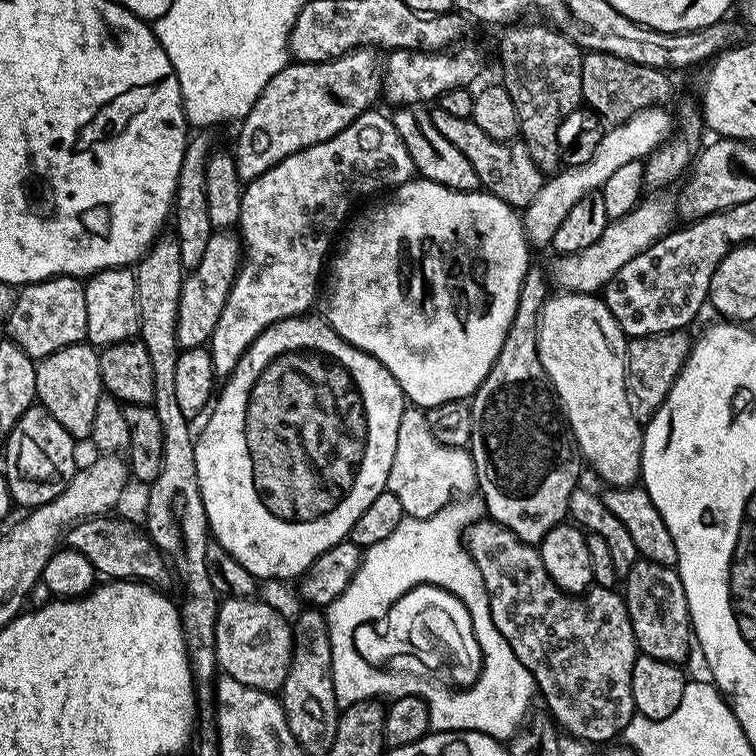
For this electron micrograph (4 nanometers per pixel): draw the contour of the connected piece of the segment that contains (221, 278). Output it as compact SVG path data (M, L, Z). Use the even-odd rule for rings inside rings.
M228 230L213 231L210 242L206 242L206 254L202 262L185 275L182 294L178 298L178 318L176 319L176 343L181 349L203 348L212 339L214 326L226 306L226 298L242 263L242 241L239 235Z

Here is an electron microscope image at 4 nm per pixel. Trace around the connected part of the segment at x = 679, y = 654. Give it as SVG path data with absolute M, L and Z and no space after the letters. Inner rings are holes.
M641 558L636 562L627 569L628 585L622 588L636 647L643 655L658 658L658 662L683 665L684 659L694 652L694 633L680 573L675 567L659 565L658 562Z

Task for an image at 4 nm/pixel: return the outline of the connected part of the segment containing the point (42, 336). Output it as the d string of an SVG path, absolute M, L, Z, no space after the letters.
M54 276L38 284L29 284L19 289L14 310L6 321L7 335L33 360L39 361L71 344L81 343L87 337L86 330L86 294L84 284L74 276Z

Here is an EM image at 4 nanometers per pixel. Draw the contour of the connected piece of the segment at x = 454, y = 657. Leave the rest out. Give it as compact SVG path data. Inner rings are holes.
M468 498L457 499L447 504L443 512L427 520L405 519L398 530L390 534L390 538L363 549L358 570L354 578L350 578L350 586L346 586L346 590L342 590L342 594L338 594L338 598L334 598L334 602L326 608L334 694L340 706L363 700L376 702L384 698L380 696L395 698L417 695L418 688L414 681L391 676L372 664L393 664L396 668L406 665L408 671L421 676L428 688L423 689L422 695L428 704L428 726L431 731L481 732L498 741L508 742L521 731L520 723L528 716L532 696L537 695L536 683L530 670L526 670L526 666L514 658L510 642L498 634L478 566L472 564L462 539L460 524L456 520L468 522L477 515L470 501ZM371 620L380 622L376 628L366 629L356 644L356 631L360 624L368 624Z

